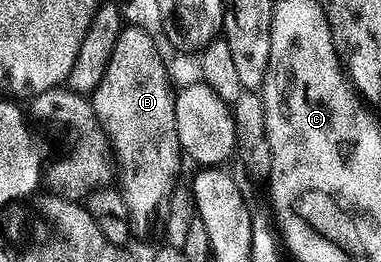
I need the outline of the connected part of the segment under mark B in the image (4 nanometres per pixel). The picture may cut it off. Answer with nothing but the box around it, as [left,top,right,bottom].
[90,26,182,242]

